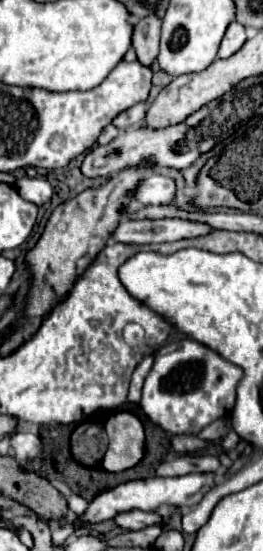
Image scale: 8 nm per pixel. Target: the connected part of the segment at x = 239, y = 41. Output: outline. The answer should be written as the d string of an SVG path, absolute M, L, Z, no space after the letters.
M230 22L224 38L222 38L222 44L220 44L220 50L218 50L218 58L230 58L232 54L236 54L242 44L246 42L246 32L244 32L244 26L238 24L238 22Z

